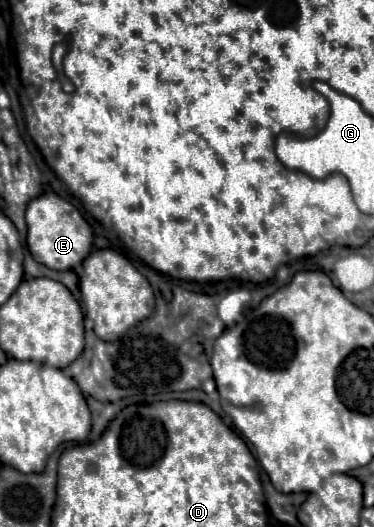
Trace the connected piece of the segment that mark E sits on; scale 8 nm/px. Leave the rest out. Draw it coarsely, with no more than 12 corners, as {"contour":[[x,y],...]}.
{"contour":[[48,192],[26,210],[28,248],[52,270],[92,250],[78,208]]}

